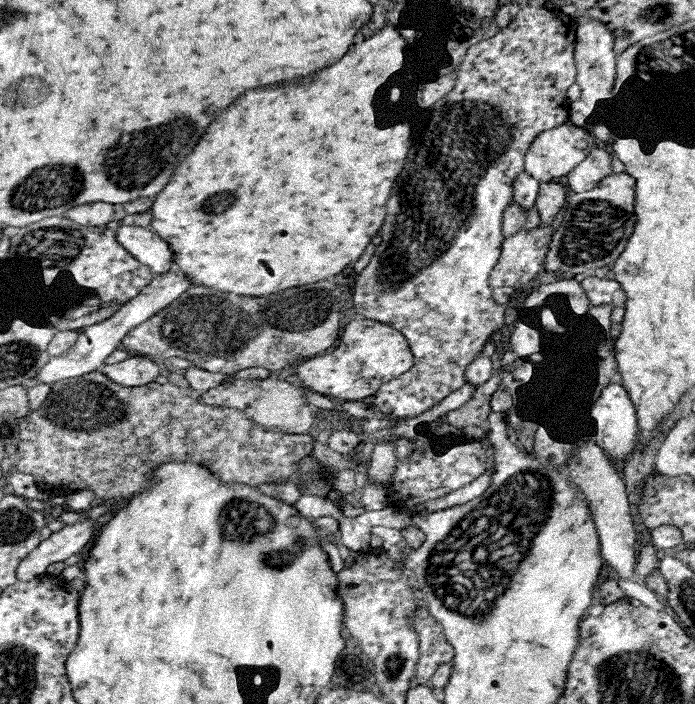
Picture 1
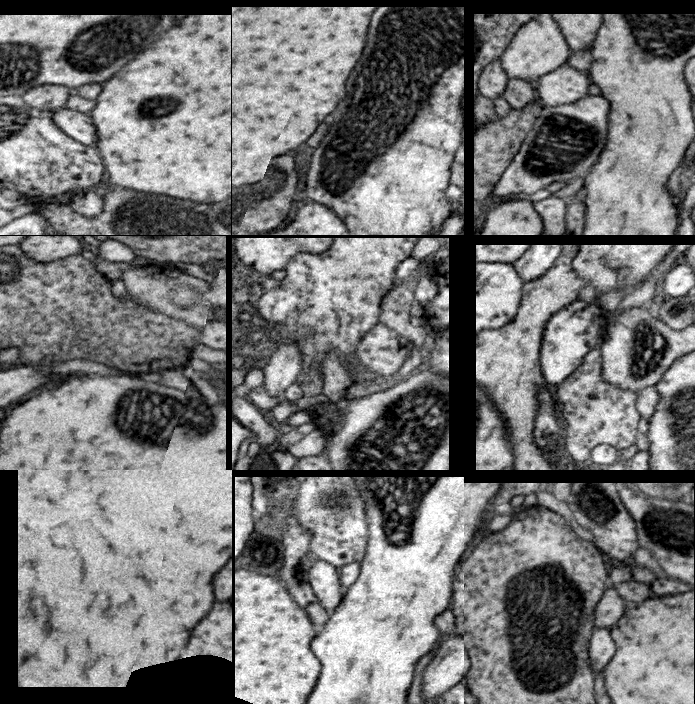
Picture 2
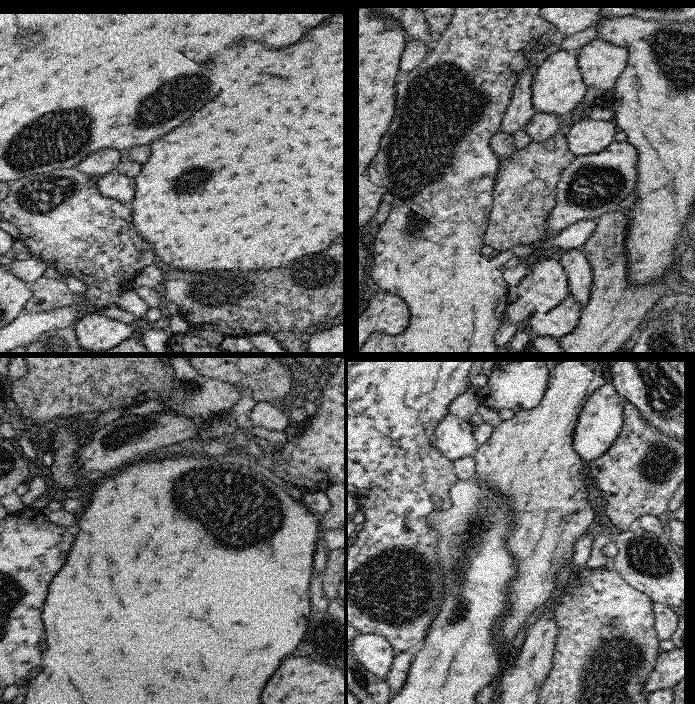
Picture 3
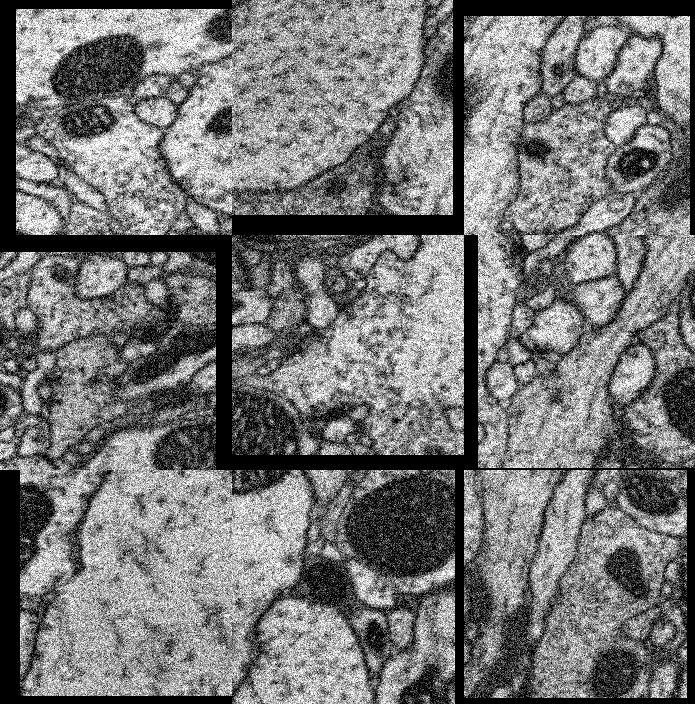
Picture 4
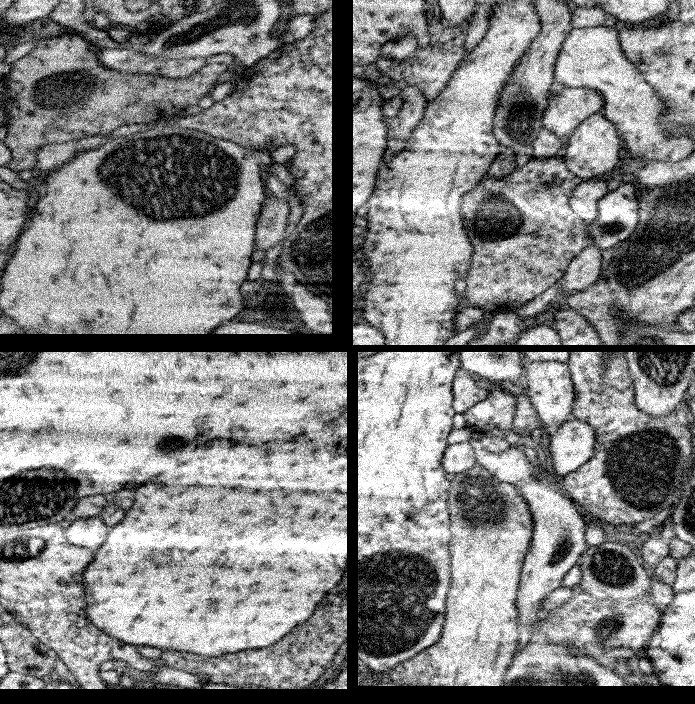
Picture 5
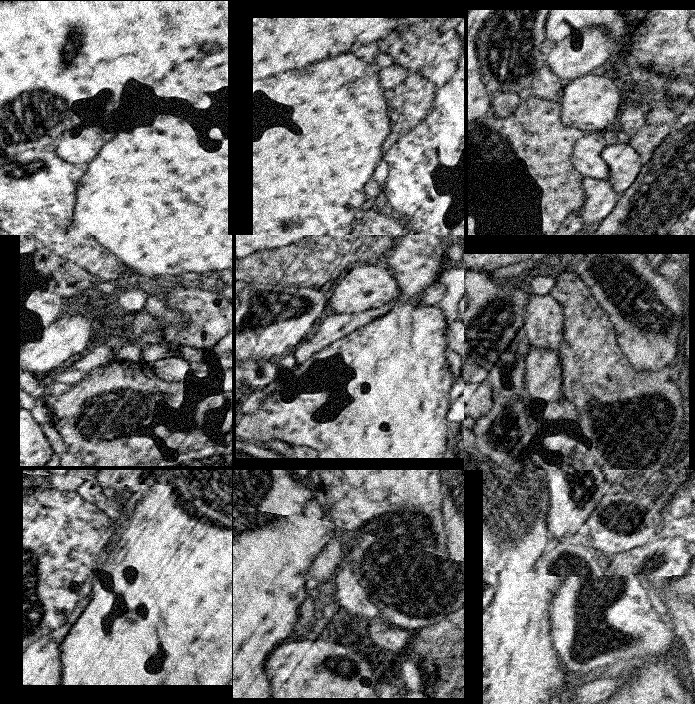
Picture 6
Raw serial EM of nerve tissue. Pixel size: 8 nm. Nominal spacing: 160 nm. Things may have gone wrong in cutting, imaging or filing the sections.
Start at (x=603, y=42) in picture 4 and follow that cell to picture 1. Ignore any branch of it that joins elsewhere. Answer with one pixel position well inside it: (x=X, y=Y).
(x=555, y=152)

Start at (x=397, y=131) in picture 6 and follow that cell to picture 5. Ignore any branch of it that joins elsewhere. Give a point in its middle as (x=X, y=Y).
(x=398, y=130)

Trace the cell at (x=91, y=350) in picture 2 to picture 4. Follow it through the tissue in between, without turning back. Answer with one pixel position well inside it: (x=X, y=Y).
(x=62, y=319)

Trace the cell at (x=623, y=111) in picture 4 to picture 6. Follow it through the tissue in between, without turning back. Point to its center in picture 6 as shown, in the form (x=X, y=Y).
(x=586, y=155)

